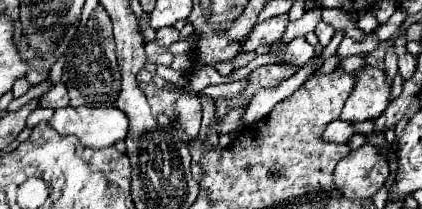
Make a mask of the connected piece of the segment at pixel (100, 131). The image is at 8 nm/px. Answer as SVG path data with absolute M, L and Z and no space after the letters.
M59 108L49 124L63 136L73 134L87 148L101 150L125 140L129 120L119 108Z

